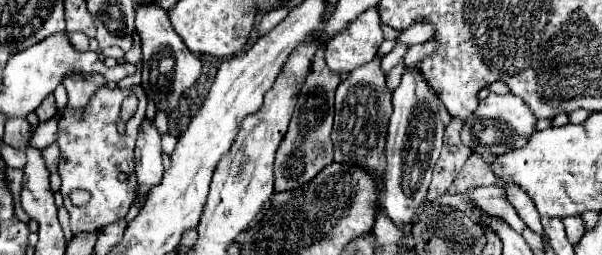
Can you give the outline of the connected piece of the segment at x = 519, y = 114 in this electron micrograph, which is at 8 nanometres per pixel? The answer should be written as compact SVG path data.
M491 94L489 98L481 100L475 116L463 124L461 140L467 146L471 146L471 150L477 154L491 152L491 154L499 156L499 154L505 154L507 150L523 148L527 144L527 140L531 138L531 134L537 130L535 126L537 126L535 114L531 114L531 110L527 108L527 104L521 98L517 98L513 94L505 94L505 96Z

